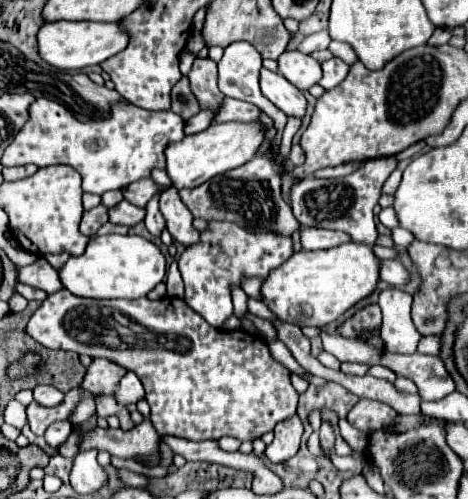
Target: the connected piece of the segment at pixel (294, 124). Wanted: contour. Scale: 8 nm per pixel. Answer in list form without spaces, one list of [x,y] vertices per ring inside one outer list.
[[[290,117],[288,118],[286,127],[283,131],[280,154],[283,160],[287,159],[292,147],[292,139],[301,126],[301,119]]]

